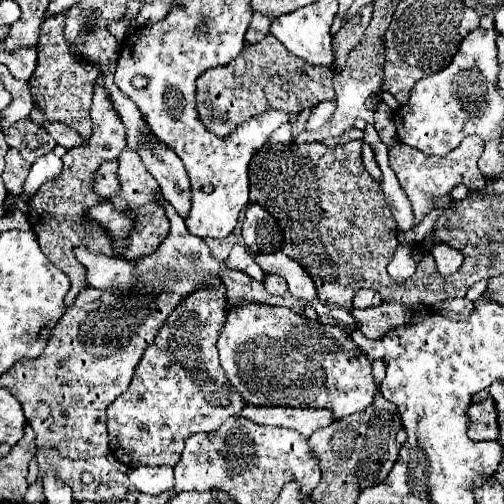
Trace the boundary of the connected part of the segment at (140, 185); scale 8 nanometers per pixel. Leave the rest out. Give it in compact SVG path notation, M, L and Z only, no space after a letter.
M124 149L118 157L118 181L120 181L120 195L112 197L112 205L116 209L138 207L152 201L154 191L160 191L156 179L148 173L136 151Z

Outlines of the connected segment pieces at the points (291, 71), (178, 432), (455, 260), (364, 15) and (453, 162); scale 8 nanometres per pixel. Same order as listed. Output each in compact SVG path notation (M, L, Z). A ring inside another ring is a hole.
M268 35L256 45L246 45L244 53L226 67L208 69L196 83L196 111L204 127L218 137L232 135L240 123L268 111L280 109L298 115L322 101L334 101L332 71L294 57L276 37Z
M224 285L204 287L204 291L194 291L192 295L188 295L188 299L184 299L184 303L180 303L180 307L172 311L168 323L164 323L164 329L160 329L160 335L154 339L152 347L144 351L128 389L108 405L106 427L108 427L110 451L128 469L136 469L142 465L174 467L180 461L184 443L190 435L198 431L216 431L220 423L224 423L228 417L238 415L246 405L236 387L228 383L228 377L218 361L216 341L224 327L224 319L226 319Z
M436 245L432 249L432 255L436 257L436 263L438 263L438 269L450 269L450 271L458 271L462 261L464 261L464 255L462 251L450 247L450 245Z
M366 5L354 17L350 17L348 23L344 23L342 29L332 37L332 47L334 47L334 65L332 65L332 69L334 71L340 73L344 69L346 57L360 43L366 27L370 23L370 17L372 17L372 5Z
M476 135L466 137L460 147L450 151L444 157L428 157L412 147L404 147L398 143L390 151L390 167L396 175L400 175L400 185L408 197L428 197L428 207L432 209L432 203L440 197L446 197L458 183L464 183L466 187L484 187L484 175L478 169L478 159L484 151L484 141Z

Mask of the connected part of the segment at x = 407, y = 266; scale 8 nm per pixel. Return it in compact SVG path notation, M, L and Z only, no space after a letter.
M400 243L400 245L398 245L396 255L394 255L392 261L388 263L388 273L390 273L390 277L406 279L406 277L412 277L412 275L414 275L414 271L416 271L416 261L412 261L410 251L412 251L412 247L410 247L408 243Z

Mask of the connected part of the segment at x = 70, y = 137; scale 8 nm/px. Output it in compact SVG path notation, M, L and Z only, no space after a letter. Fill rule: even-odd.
M42 121L42 125L58 141L58 145L62 145L66 149L72 149L72 147L80 145L80 137L68 125L64 125L60 121Z

